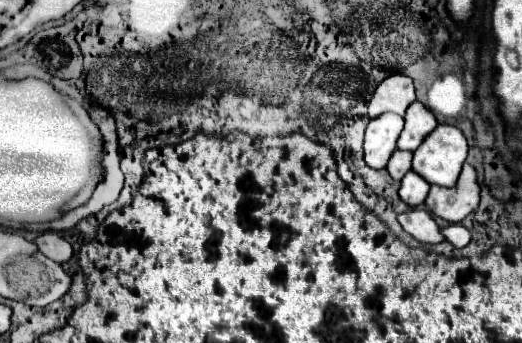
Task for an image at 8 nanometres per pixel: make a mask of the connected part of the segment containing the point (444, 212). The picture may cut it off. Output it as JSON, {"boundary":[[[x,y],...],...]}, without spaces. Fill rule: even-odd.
{"boundary":[[[464,163],[462,173],[454,187],[440,187],[432,185],[430,193],[426,197],[428,209],[448,221],[448,223],[460,223],[468,213],[472,213],[478,207],[480,199],[480,185],[476,181],[476,171],[470,163]]]}

